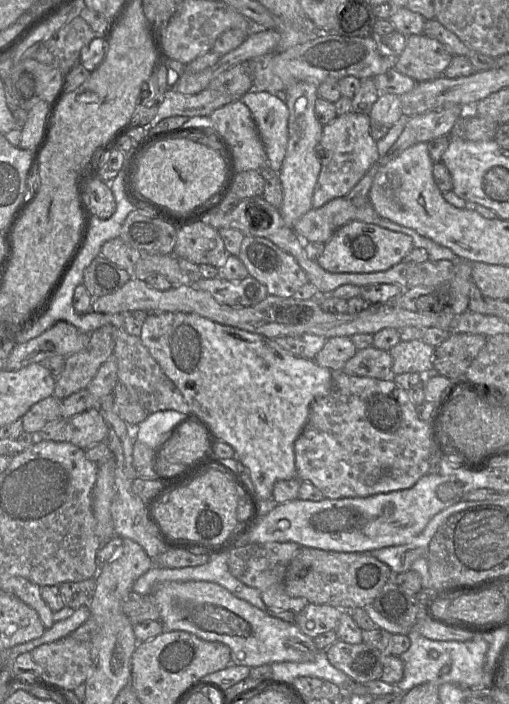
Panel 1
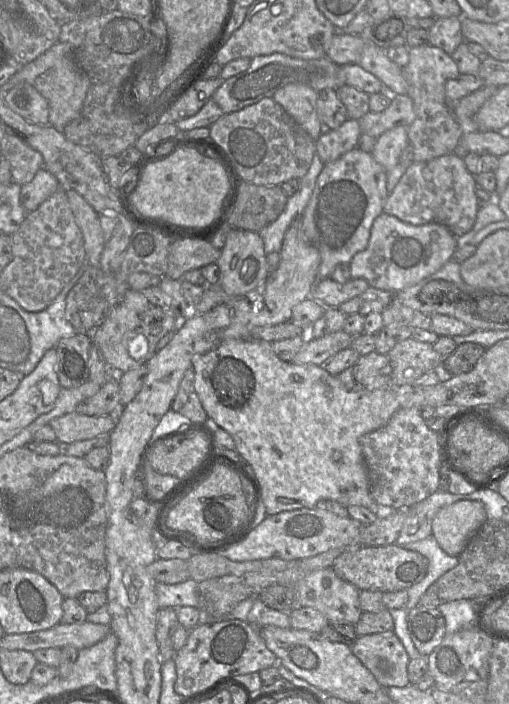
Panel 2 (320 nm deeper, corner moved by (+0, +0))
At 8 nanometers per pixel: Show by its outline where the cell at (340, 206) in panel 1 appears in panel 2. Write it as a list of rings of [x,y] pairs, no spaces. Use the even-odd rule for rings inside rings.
[[[449,153],[427,162],[413,162],[400,178],[394,190],[388,194],[383,212],[395,216],[411,225],[436,223],[448,228],[456,237],[467,233],[475,224],[478,212],[475,176],[471,174],[464,163],[463,156]]]

